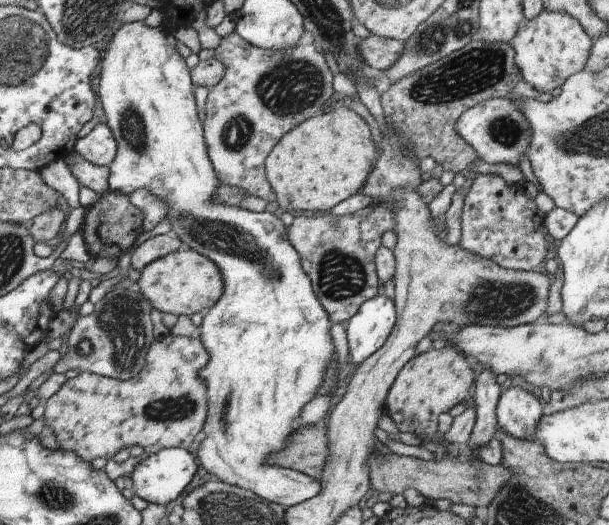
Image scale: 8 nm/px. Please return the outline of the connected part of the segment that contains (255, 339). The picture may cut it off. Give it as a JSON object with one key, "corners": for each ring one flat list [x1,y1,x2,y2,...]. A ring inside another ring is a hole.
{"corners":[[144,21,127,23,127,25,119,27,119,30,116,31,109,41,109,45,107,45,105,53,103,53,101,69,101,77,99,77,99,99,101,99,101,105,107,118,107,125,111,129,117,145,115,158,111,161,111,165,109,165,108,190,113,191,113,193,119,191,119,193,129,196,135,190,144,188,163,202,168,203,169,209,165,219,172,225,171,233,181,239,184,247,191,248,193,251,197,251,197,253,207,257,207,259,211,259,211,262,219,267,221,277,223,277,223,293,221,293,219,301,213,307,205,310,203,323,200,326,199,337,201,343,203,343,203,347,205,347,205,351,209,353,209,363,202,370,202,377,205,379,205,383,207,383,209,407,207,407,207,419,205,419,205,425,203,425,202,430,202,433,205,433,205,437,201,441,201,445,197,448,198,452,195,454,199,457,198,463,201,463,201,467,205,471,208,471,211,475,215,475,223,483,229,483,229,485,247,489,247,491,255,493,257,497,261,497,261,499,265,499,269,503,283,505,286,509,303,503,303,501,315,497,321,491,322,481,315,481,313,477,304,475,302,472,293,471,293,469,283,469,279,465,269,465,267,459,269,459,269,455,273,455,273,451,281,451,281,449,285,449,285,445,289,445,287,439,295,433,295,425,293,423,299,419,301,409,309,401,313,401,313,399,319,396,319,389,321,389,321,385,325,381,325,371,333,363,333,357,335,357,336,353,335,343,333,343,333,337,331,337,332,320,329,319,329,315,327,315,325,309,321,307,321,303,317,300,313,292,311,279,302,269,299,255,288,240,286,226,282,220,267,211,254,213,253,211,249,211,249,209,245,209,245,207,242,209,238,205,230,206,226,203,216,203,215,195,221,186,221,181,219,181,217,171,213,169,213,163,211,163,211,159,209,159,209,155,207,154,204,141,204,128,199,120,199,113,195,103,195,88,193,87,193,83,191,83,190,70,187,68,185,59,177,51,177,41,174,35,171,32,166,32,163,27,147,27]]}

